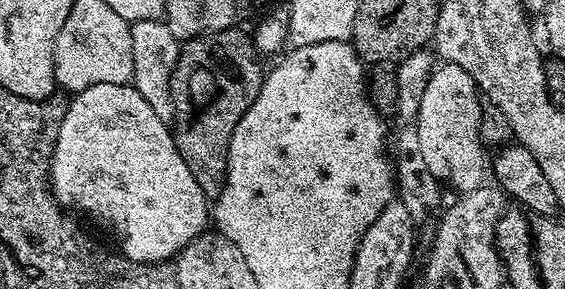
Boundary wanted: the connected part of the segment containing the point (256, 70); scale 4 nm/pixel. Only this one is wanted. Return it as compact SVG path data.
M238 26L226 27L223 31L213 31L198 35L196 39L186 40L179 48L179 60L173 69L171 78L171 96L175 106L175 122L173 134L175 144L185 161L189 165L189 173L201 185L201 193L208 200L218 199L225 189L227 180L227 150L233 137L233 129L237 129L237 121L241 121L243 114L253 105L259 96L259 90L265 78L265 67L259 64L260 52L255 49L255 40Z

